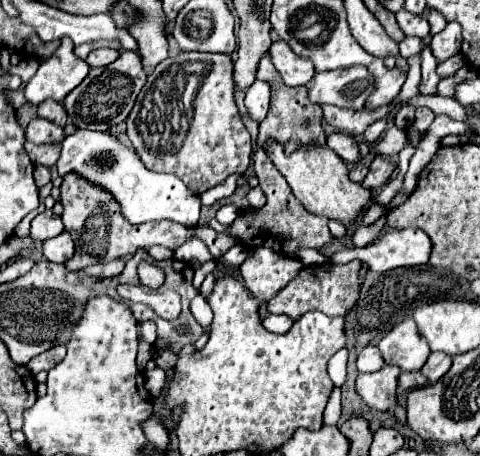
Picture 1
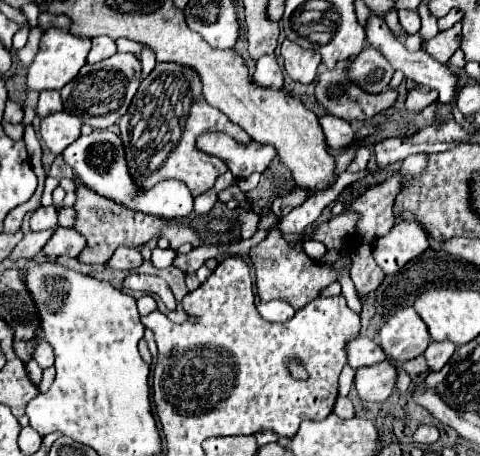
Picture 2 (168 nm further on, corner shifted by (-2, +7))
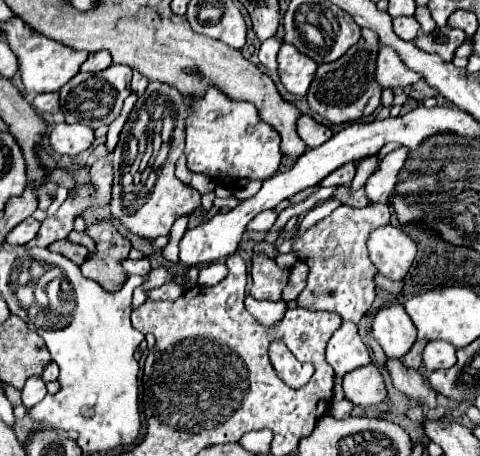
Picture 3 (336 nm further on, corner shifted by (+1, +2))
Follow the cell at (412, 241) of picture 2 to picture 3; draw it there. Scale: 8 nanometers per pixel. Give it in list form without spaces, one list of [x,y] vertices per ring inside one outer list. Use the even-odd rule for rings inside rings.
[[[382,226],[368,240],[368,250],[378,272],[390,280],[404,280],[416,258],[416,242],[398,226]]]

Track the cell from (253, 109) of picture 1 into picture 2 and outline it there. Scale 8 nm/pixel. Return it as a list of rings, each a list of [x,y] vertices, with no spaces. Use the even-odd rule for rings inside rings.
[[[263,55],[257,59],[257,69],[253,75],[253,81],[261,87],[281,87],[283,85],[283,69],[279,67],[279,61],[275,55]]]

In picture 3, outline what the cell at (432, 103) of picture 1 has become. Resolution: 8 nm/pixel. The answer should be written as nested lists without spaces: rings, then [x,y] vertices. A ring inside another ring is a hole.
[[[362,28],[360,40],[348,50],[348,54],[344,54],[344,58],[318,66],[312,86],[306,94],[310,108],[318,112],[322,118],[326,118],[330,124],[348,124],[374,114],[374,110],[380,106],[382,96],[382,88],[376,86],[374,80],[376,50],[378,50],[376,34],[368,28]]]

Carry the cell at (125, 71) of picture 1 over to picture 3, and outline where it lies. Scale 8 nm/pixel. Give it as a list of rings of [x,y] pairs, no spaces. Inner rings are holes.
[[[112,64],[102,72],[80,72],[72,82],[68,82],[60,90],[60,110],[68,124],[84,124],[88,128],[108,126],[112,124],[120,112],[126,96],[130,94],[130,80],[132,80],[132,68],[130,66],[118,66]]]

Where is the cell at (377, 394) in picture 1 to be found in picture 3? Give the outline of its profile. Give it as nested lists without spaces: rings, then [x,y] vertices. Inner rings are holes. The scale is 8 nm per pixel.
[[[374,364],[356,368],[344,376],[344,394],[356,406],[374,406],[386,398],[386,384]]]

